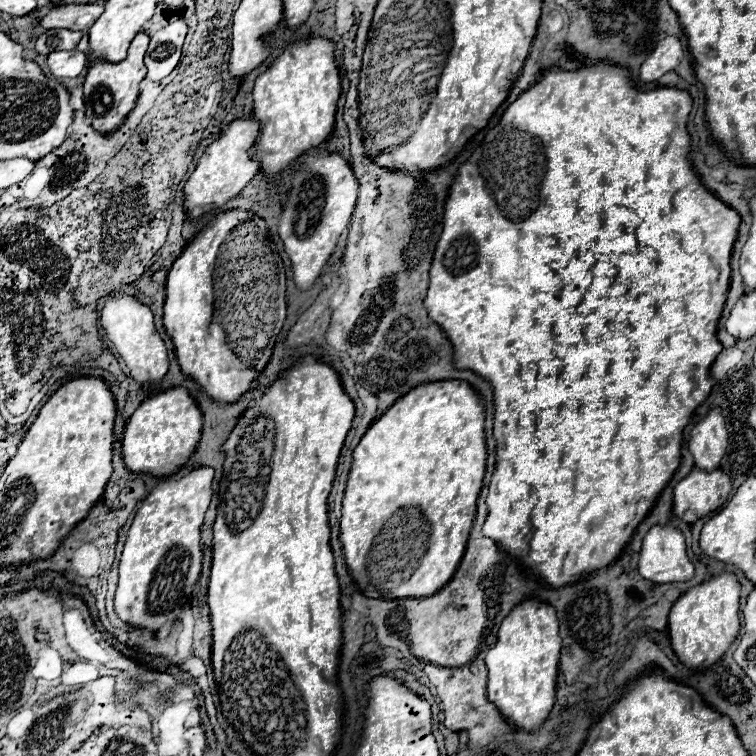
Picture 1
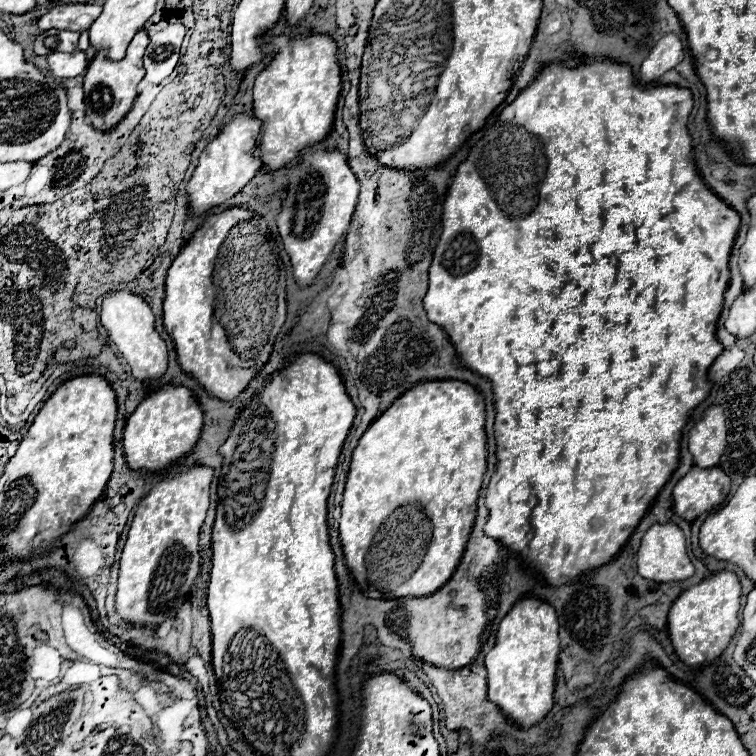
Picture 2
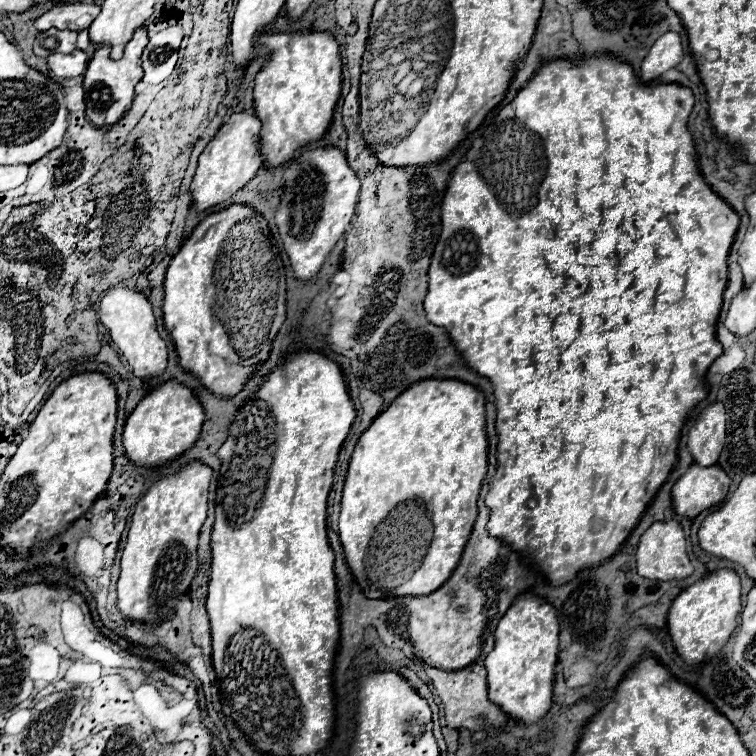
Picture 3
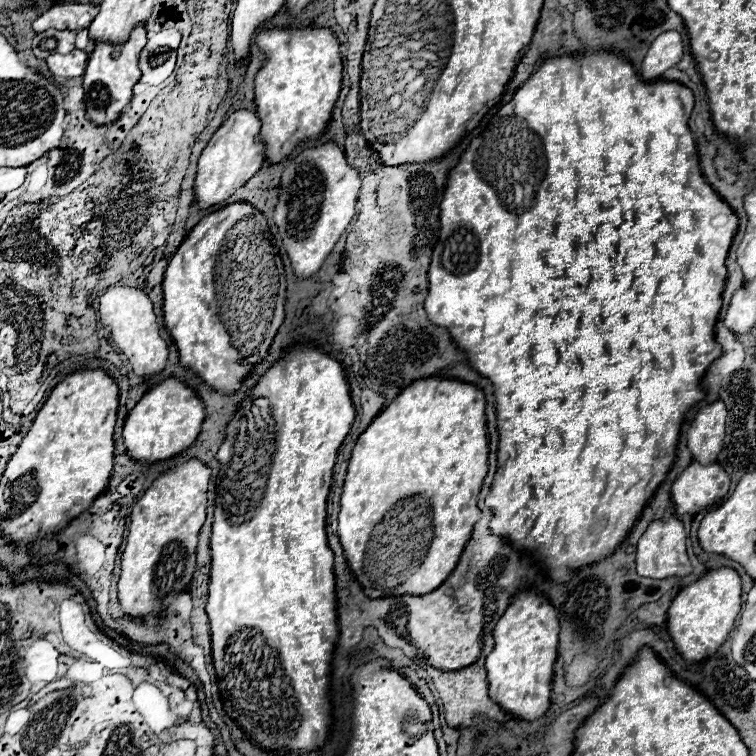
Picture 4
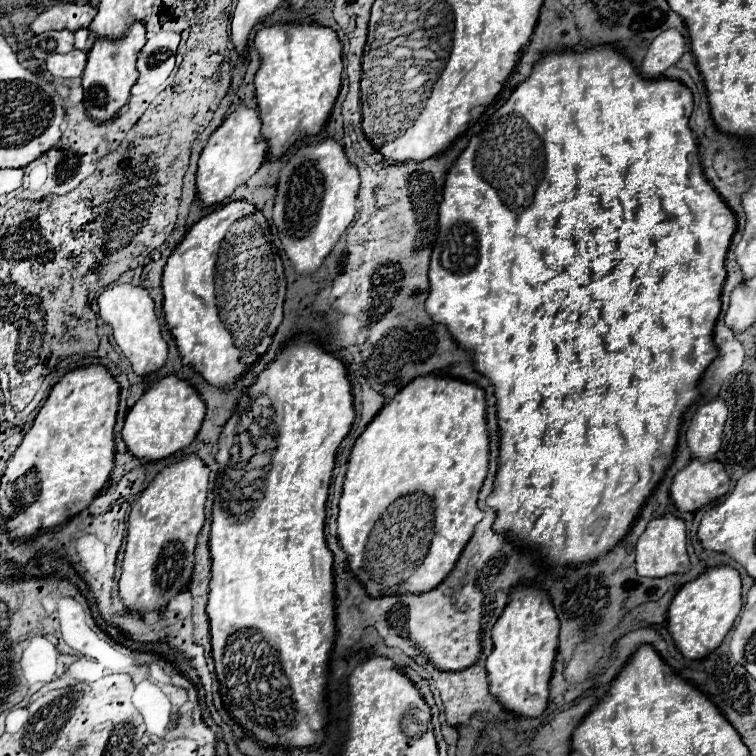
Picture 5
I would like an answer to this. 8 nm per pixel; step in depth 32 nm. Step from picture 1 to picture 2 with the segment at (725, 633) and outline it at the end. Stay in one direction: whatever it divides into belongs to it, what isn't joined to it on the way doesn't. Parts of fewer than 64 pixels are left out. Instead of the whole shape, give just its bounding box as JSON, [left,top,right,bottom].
[668,570,740,666]

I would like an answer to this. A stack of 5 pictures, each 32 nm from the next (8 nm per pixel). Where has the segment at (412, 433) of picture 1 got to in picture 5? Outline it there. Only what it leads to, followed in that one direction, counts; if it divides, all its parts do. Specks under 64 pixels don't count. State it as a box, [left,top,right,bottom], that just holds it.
[338,372,488,596]

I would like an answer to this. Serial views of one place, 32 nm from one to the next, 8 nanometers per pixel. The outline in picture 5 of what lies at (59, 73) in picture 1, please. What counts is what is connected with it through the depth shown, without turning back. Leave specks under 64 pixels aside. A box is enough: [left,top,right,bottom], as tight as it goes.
[46,50,86,78]

